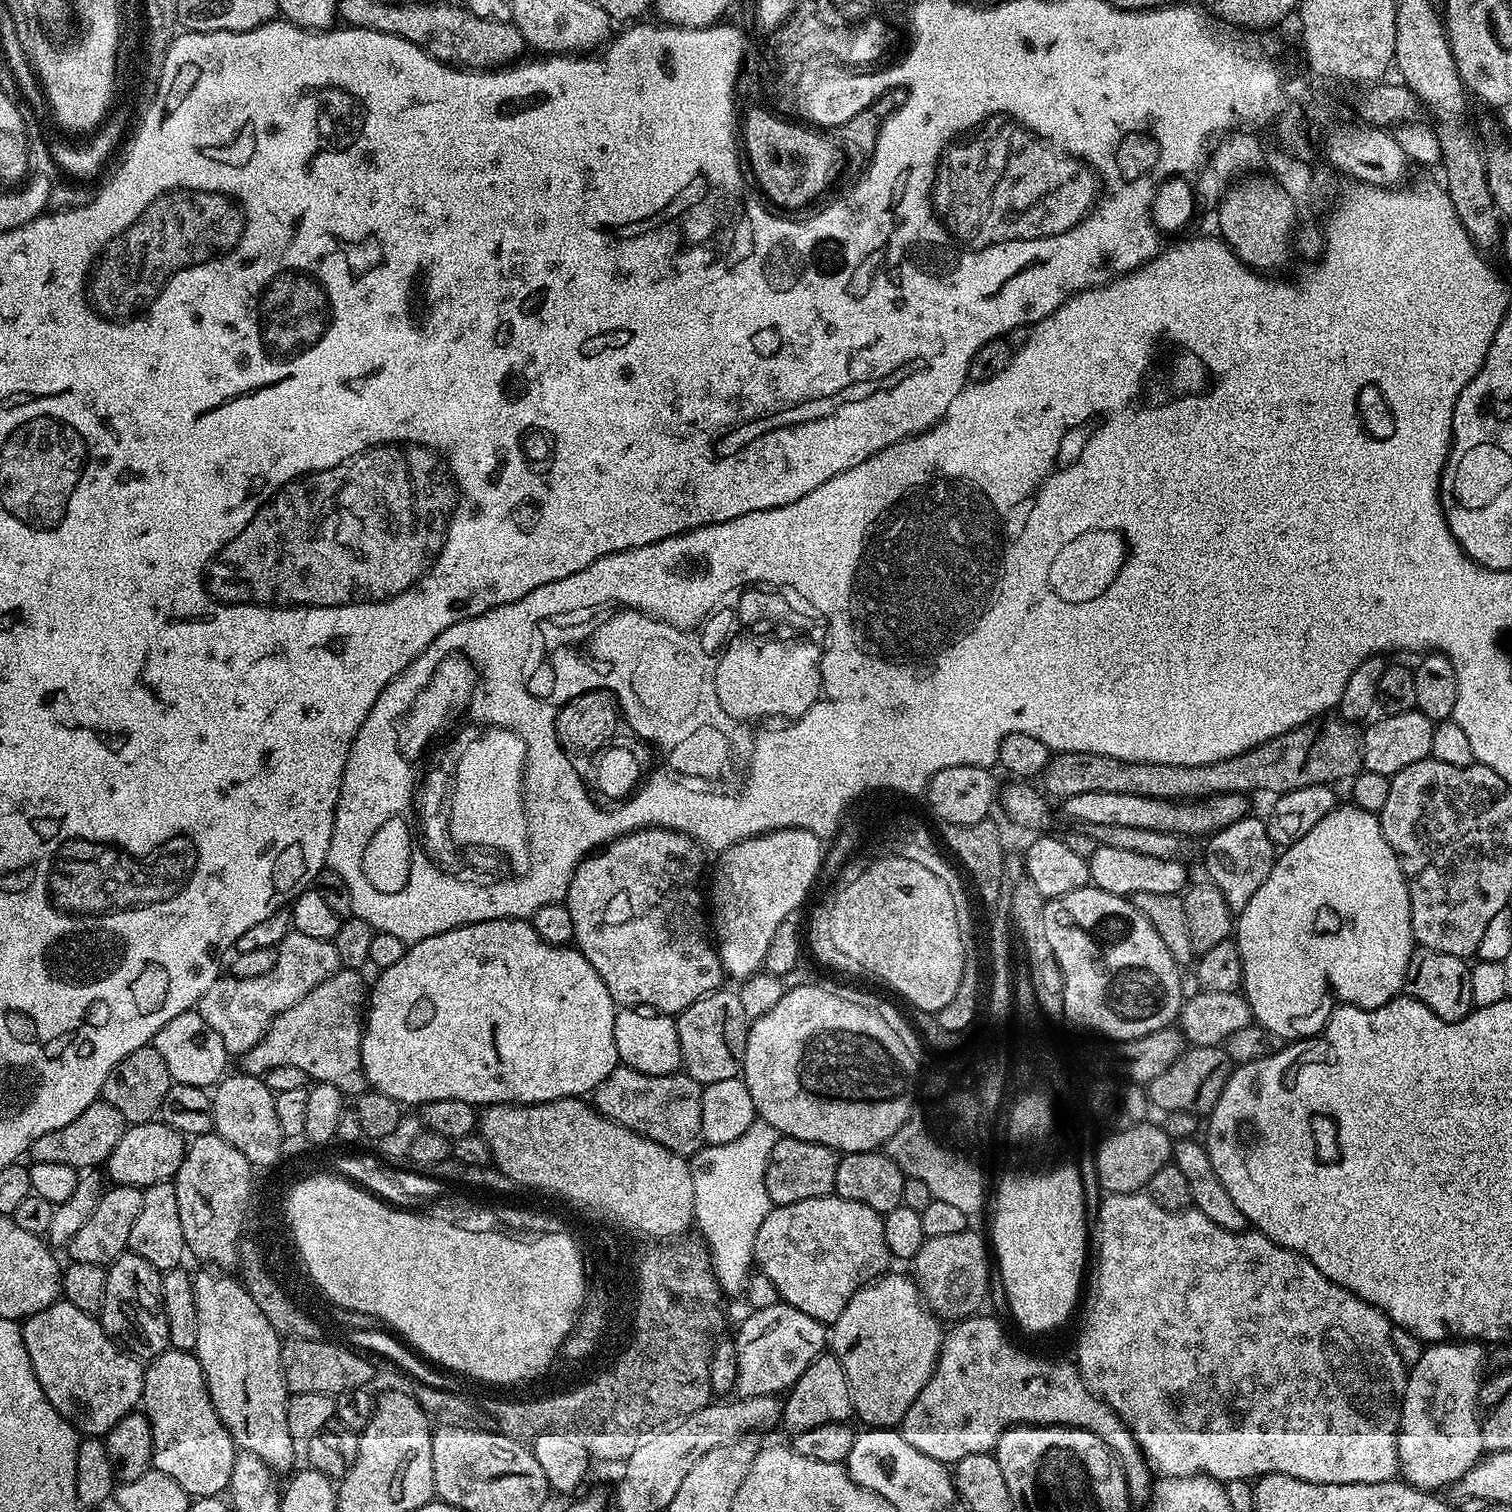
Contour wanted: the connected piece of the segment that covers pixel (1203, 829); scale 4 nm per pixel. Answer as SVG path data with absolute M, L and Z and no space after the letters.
M1091 791L1088 794L1077 794L1065 799L1062 806L1064 812L1080 826L1095 825L1127 825L1138 826L1139 829L1172 832L1181 838L1201 836L1207 838L1212 833L1238 822L1249 815L1250 808L1245 797L1238 793L1215 795L1203 802L1177 802L1176 800L1156 800L1154 797L1140 797L1138 794L1106 793Z

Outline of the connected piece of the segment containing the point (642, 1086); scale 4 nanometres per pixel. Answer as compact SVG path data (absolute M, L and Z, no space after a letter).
M617 1066L596 1088L594 1107L607 1120L637 1132L671 1152L696 1154L701 1151L703 1141L702 1096L702 1085L683 1071L655 1076Z

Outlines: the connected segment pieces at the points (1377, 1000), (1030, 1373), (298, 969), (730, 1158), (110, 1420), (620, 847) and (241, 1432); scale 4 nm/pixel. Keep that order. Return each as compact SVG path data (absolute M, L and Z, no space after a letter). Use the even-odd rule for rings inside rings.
M1351 802L1341 803L1306 838L1298 838L1290 847L1283 849L1276 857L1276 864L1270 870L1266 882L1258 886L1254 898L1246 902L1246 906L1234 920L1234 939L1238 950L1242 954L1242 966L1244 967L1244 983L1242 995L1248 1000L1252 1008L1255 1023L1263 1026L1267 1032L1278 1034L1286 1042L1295 1042L1301 1038L1318 1036L1324 1031L1324 1025L1328 1023L1330 1015L1330 1003L1328 1004L1328 984L1337 984L1344 988L1343 1003L1352 1004L1355 1008L1377 1008L1386 1002L1396 999L1405 991L1404 979L1406 970L1412 961L1414 941L1412 939L1412 915L1410 914L1410 894L1408 883L1402 874L1402 866L1390 846L1386 842L1386 834L1382 834L1379 815L1375 812L1367 812L1356 807Z
M973 1314L959 1321L953 1327L956 1329L945 1335L930 1382L922 1386L918 1398L912 1403L910 1410L906 1410L898 1425L898 1431L906 1438L906 1442L910 1442L914 1450L922 1450L922 1454L934 1458L939 1464L952 1466L956 1461L966 1458L966 1454L992 1452L1000 1435L1017 1424L1065 1424L1068 1428L1085 1428L1098 1434L1098 1438L1102 1438L1102 1442L1110 1446L1119 1460L1128 1483L1129 1497L1133 1501L1147 1501L1154 1473L1144 1458L1143 1450L1138 1446L1131 1430L1122 1423L1118 1413L1089 1390L1075 1363L1071 1359L1047 1360L1044 1356L1031 1356L1030 1353L1023 1352L1018 1345L1012 1344L1011 1338L1004 1333L1003 1326L994 1317L984 1315Z
M293 930L279 944L276 964L271 970L254 978L237 980L228 974L216 979L214 986L202 994L198 1011L221 1035L225 1050L239 1058L268 1033L268 1025L278 1013L302 1002L310 990L317 988L323 980L330 979L340 967L339 954L333 941L306 938L306 934L298 934Z
M756 1118L749 1129L746 1130L740 1138L735 1138L735 1140L726 1145L709 1144L699 1154L691 1157L692 1177L694 1178L694 1210L692 1211L692 1215L694 1217L695 1227L697 1229L700 1227L700 1230L698 1229L699 1235L708 1246L712 1258L712 1273L716 1275L716 1281L718 1282L721 1293L728 1295L729 1292L730 1295L738 1295L739 1297L741 1293L745 1291L745 1285L748 1283L750 1273L753 1271L754 1261L752 1259L752 1251L754 1250L754 1238L758 1238L758 1226L762 1226L766 1214L771 1212L774 1207L771 1198L768 1197L764 1175L766 1174L766 1166L768 1165L768 1159L770 1158L770 1150L774 1150L777 1139L778 1133L774 1130L774 1126L770 1126L765 1120Z
M61 1298L46 1306L46 1310L38 1310L38 1314L23 1321L20 1333L26 1342L26 1354L30 1354L32 1369L46 1398L54 1406L54 1410L58 1410L58 1414L72 1421L77 1433L88 1438L103 1438L118 1421L126 1418L126 1414L133 1412L141 1403L145 1365L135 1355L127 1351L124 1353L108 1337L109 1329L96 1316L78 1310L78 1306L70 1306L68 1300Z
M651 826L630 832L626 836L618 836L609 840L603 848L585 856L584 860L576 867L574 878L568 887L566 903L570 910L570 919L574 922L575 947L598 970L602 982L606 982L606 990L610 990L613 1000L620 1006L643 1006L648 1010L655 1010L661 1014L679 1014L686 1010L694 1002L698 1002L703 996L708 996L721 987L726 980L726 973L717 945L710 939L710 928L704 925L706 920L706 896L700 893L700 875L704 872L705 849L694 838L690 838L685 832L671 830L657 830Z
M216 1266L201 1268L204 1269L200 1273L197 1271L192 1277L194 1306L198 1306L198 1342L194 1355L204 1371L212 1405L239 1451L258 1454L258 1458L269 1464L273 1472L283 1474L296 1460L297 1445L290 1434L290 1426L286 1426L290 1393L284 1384L284 1371L280 1361L281 1333L277 1332L266 1314L262 1314L258 1302L250 1298L243 1283L235 1275L227 1276L224 1273L227 1271Z

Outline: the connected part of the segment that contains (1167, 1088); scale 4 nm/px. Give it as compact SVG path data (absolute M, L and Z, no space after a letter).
M1189 1047L1183 1056L1166 1070L1166 1074L1158 1074L1146 1086L1148 1098L1153 1109L1161 1108L1167 1114L1186 1110L1197 1114L1211 1113L1213 1106L1222 1098L1222 1090L1226 1090L1226 1082L1230 1082L1234 1065L1223 1047L1198 1048Z

